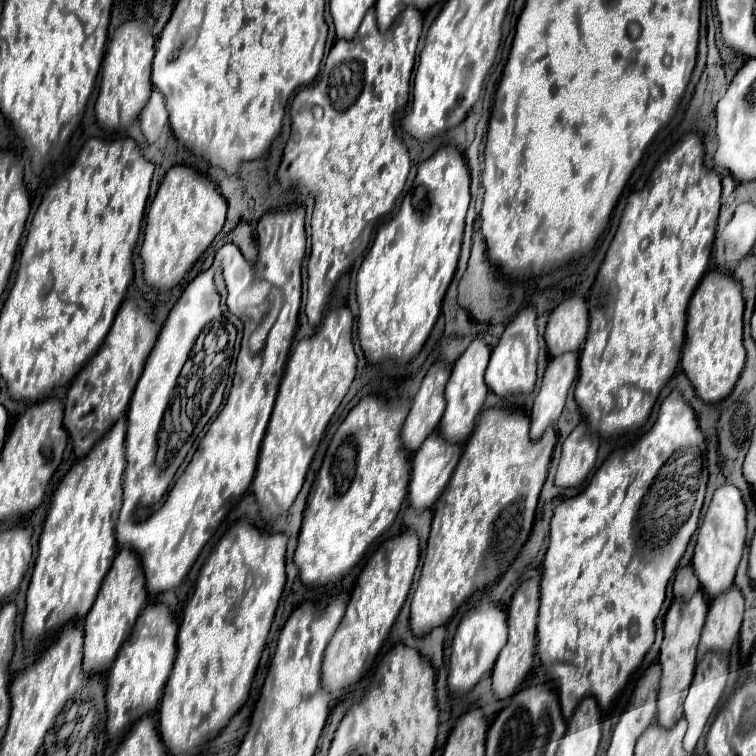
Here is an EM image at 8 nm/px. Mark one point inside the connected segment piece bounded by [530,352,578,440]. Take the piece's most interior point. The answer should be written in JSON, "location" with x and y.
{"location":[562,371]}

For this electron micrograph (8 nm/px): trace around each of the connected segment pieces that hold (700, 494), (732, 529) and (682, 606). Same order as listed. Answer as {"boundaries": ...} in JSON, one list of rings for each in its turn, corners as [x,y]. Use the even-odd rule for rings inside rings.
{"boundaries":[[[[672,390],[672,394],[664,398],[660,404],[656,424],[636,442],[636,448],[626,452],[624,458],[618,452],[610,454],[592,476],[586,490],[574,498],[564,500],[554,510],[550,524],[550,544],[544,558],[544,574],[540,586],[542,592],[540,592],[536,650],[542,664],[546,666],[546,672],[560,682],[558,686],[560,704],[566,720],[572,718],[572,712],[576,710],[578,702],[588,694],[598,698],[602,710],[608,710],[612,698],[626,686],[630,674],[642,664],[646,652],[654,644],[656,636],[654,620],[666,598],[666,586],[672,574],[676,572],[678,562],[684,556],[692,534],[698,528],[698,516],[704,504],[706,482],[708,468],[706,468],[704,434],[698,426],[694,410],[684,402],[678,390]],[[636,512],[638,512],[636,548],[634,558],[630,560],[634,544],[632,528]],[[632,622],[638,624],[636,634],[630,634]]],[[[724,484],[712,496],[704,522],[698,530],[696,550],[692,558],[694,572],[700,578],[702,590],[708,598],[716,598],[718,594],[724,594],[724,590],[728,590],[734,584],[736,568],[742,560],[744,546],[746,546],[746,506],[736,486]]],[[[696,592],[688,602],[674,602],[664,618],[664,642],[660,648],[662,678],[658,688],[658,722],[664,724],[666,728],[672,728],[682,718],[682,704],[694,676],[696,648],[706,620],[706,612],[708,612],[708,602],[704,600],[702,592]]]]}

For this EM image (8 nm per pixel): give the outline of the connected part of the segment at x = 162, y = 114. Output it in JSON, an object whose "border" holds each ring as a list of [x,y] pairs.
{"border":[[[154,88],[150,102],[140,114],[140,128],[142,128],[146,142],[154,144],[166,126],[168,126],[168,110],[164,104],[164,96]]]}

